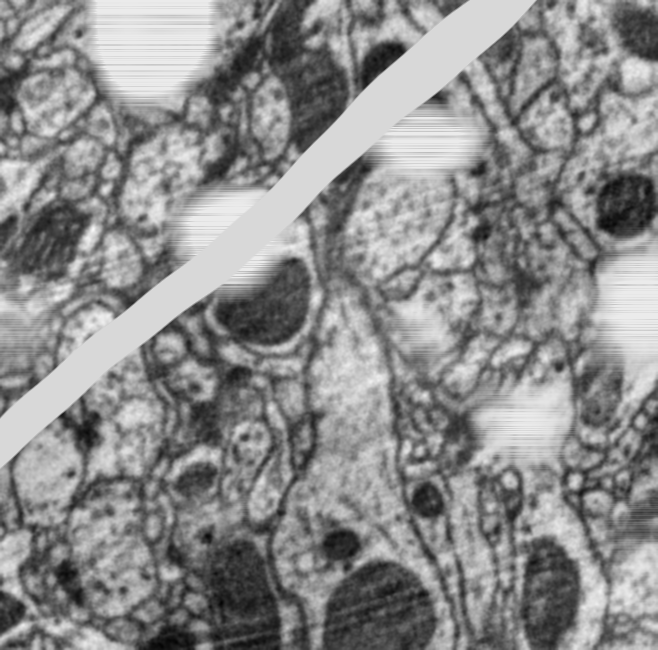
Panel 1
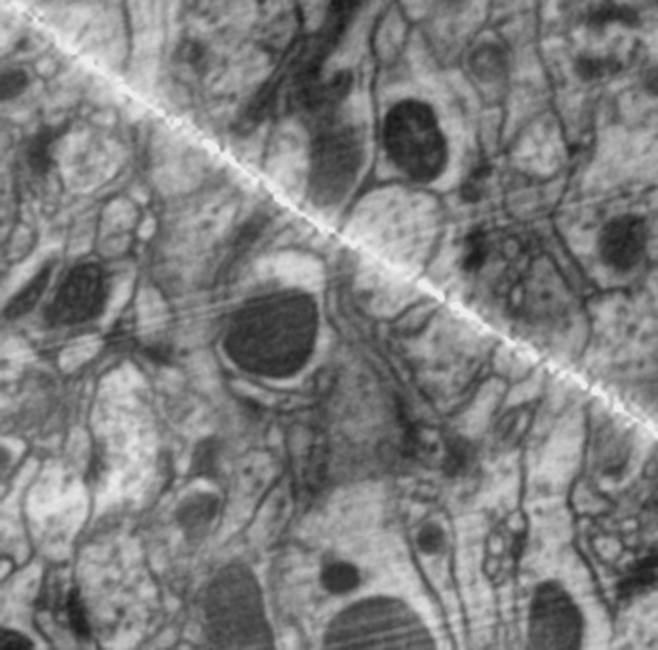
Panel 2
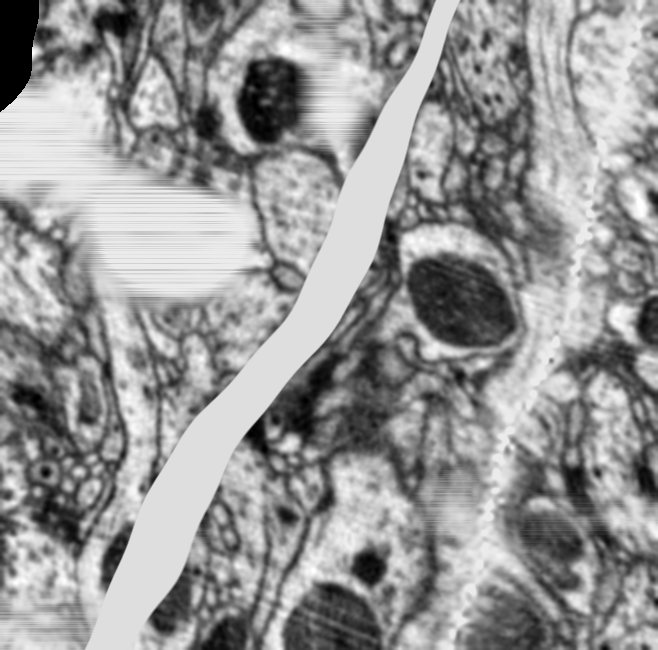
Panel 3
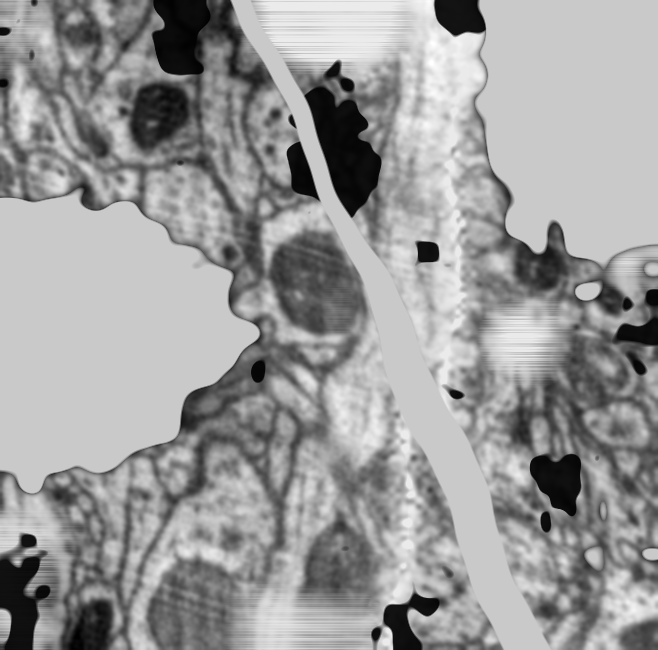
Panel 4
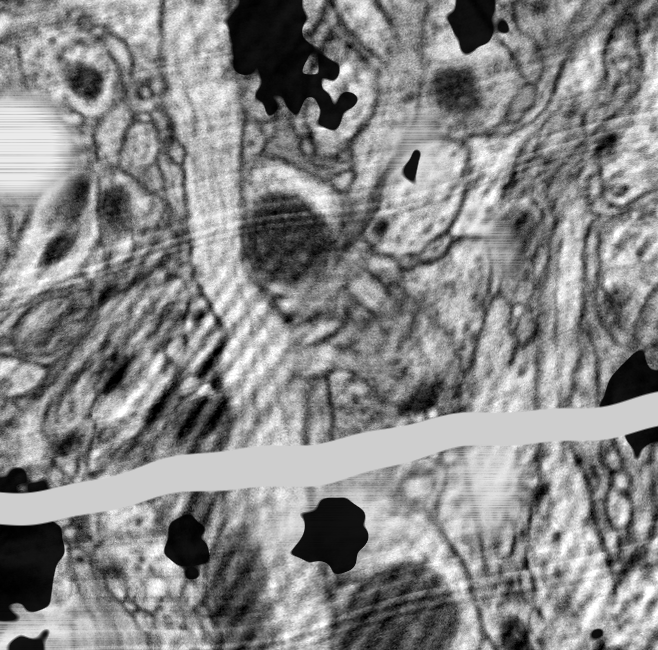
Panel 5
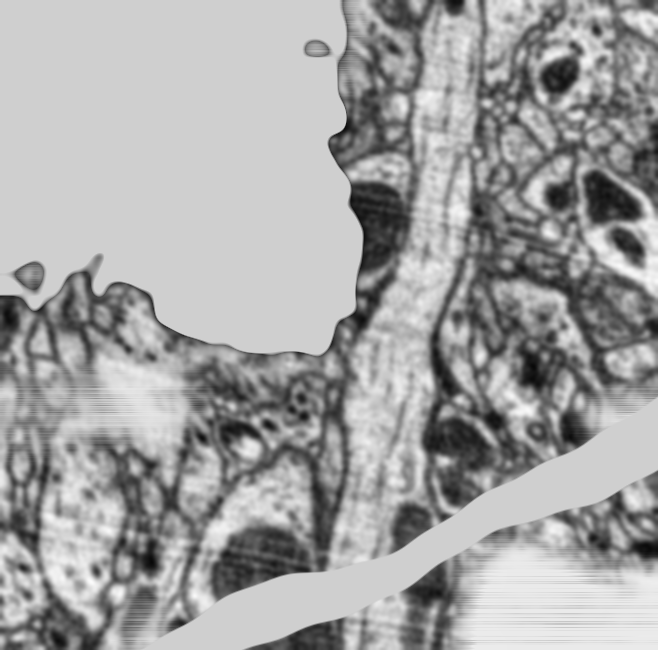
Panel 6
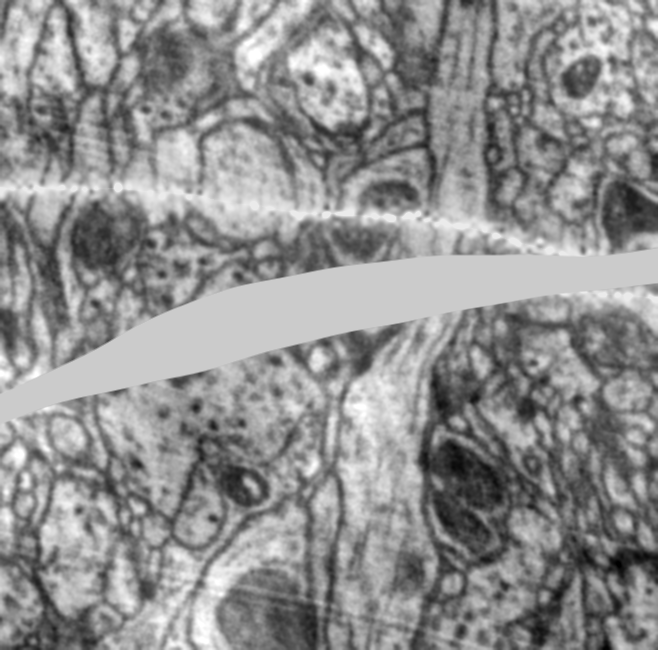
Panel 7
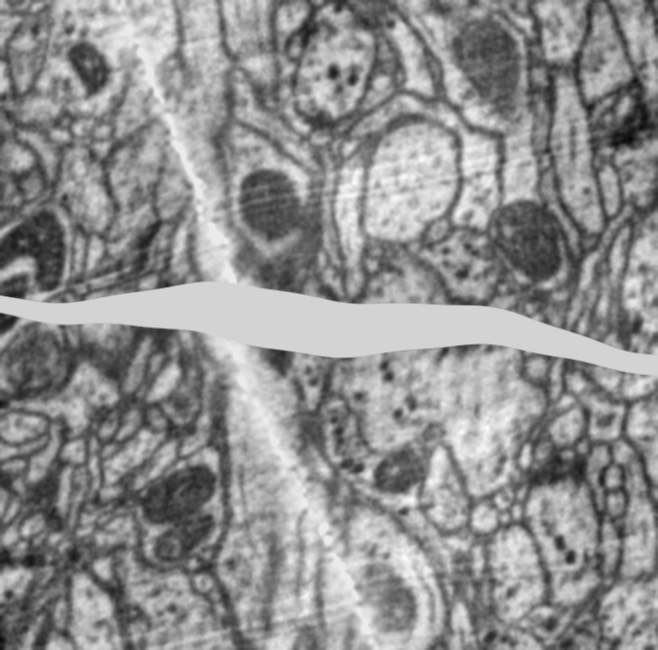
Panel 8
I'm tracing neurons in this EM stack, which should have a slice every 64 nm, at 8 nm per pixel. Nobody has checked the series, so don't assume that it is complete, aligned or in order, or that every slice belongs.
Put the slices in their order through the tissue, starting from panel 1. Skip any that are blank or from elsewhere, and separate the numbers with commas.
1, 2, 3, 4, 5, 6, 7, 8

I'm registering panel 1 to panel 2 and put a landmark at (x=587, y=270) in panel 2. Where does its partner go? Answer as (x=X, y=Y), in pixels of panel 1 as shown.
(x=591, y=233)

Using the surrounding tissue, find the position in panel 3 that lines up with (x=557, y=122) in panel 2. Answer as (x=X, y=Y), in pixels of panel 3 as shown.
(x=139, y=77)

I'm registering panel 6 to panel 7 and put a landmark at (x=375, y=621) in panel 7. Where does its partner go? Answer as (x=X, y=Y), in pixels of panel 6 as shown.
(x=391, y=626)

